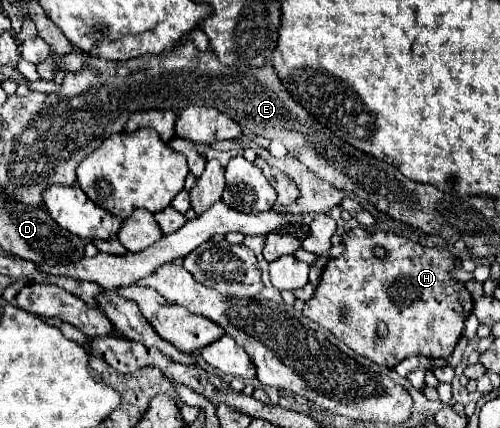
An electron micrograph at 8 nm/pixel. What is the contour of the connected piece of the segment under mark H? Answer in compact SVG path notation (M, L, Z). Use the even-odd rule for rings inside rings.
M362 227L350 229L342 243L346 251L326 263L314 297L304 303L304 315L378 365L396 367L410 355L450 357L472 311L470 293L448 275L456 257L448 249L422 247L406 237ZM376 245L388 249L386 261L378 261L372 255ZM378 321L386 323L386 337L376 335Z

